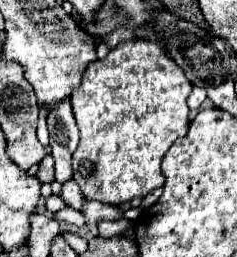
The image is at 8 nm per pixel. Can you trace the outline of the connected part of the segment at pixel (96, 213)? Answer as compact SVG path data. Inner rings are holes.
M85 201L83 207L79 209L79 213L87 219L87 225L97 225L101 223L103 219L121 219L123 213L117 209L117 207L109 207L105 203L99 203L99 201Z

